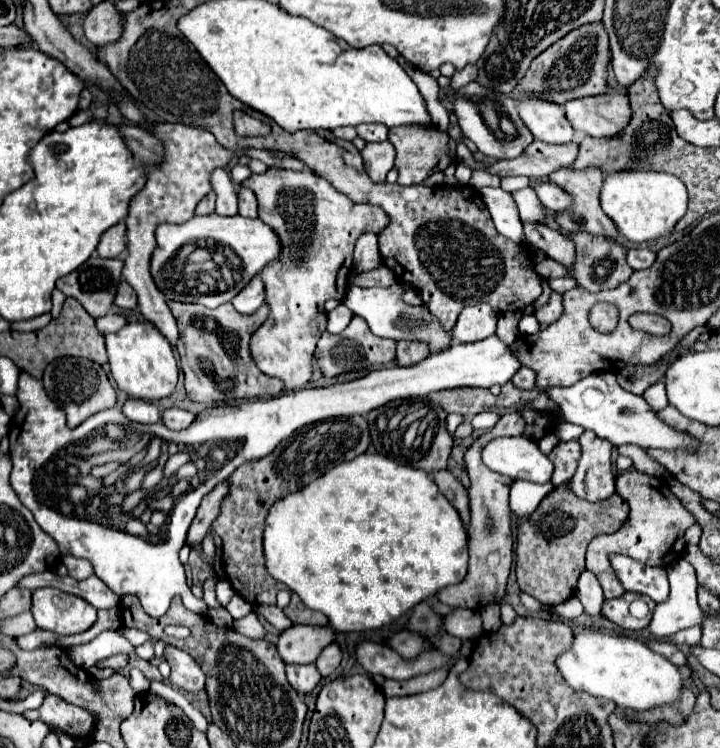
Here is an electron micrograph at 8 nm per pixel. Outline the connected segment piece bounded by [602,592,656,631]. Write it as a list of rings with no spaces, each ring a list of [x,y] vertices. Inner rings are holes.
[[[626,592],[621,597],[618,597],[618,599],[604,601],[604,605],[602,605],[602,615],[604,615],[606,619],[610,619],[612,623],[616,623],[618,627],[622,627],[622,629],[640,631],[640,629],[644,629],[644,627],[650,623],[650,619],[652,619],[652,609],[654,609],[654,607],[656,607],[656,603],[650,601],[648,596],[634,592]],[[637,598],[641,598],[650,605],[650,613],[648,613],[644,619],[636,619],[636,617],[632,617],[630,611],[628,611],[630,601],[634,601]]]

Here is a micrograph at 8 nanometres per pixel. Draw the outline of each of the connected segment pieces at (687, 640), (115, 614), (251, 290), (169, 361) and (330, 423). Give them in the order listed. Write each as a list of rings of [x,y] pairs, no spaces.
[[[695,625],[693,627],[681,630],[670,637],[667,638],[668,641],[674,642],[677,645],[680,644],[688,644],[688,645],[696,645],[699,644],[701,639],[701,627],[699,625]]]
[[[118,607],[102,609],[102,611],[98,611],[98,621],[96,621],[88,631],[84,631],[84,633],[80,633],[80,635],[62,637],[60,647],[64,647],[64,649],[66,649],[66,647],[78,645],[78,643],[88,643],[106,630],[118,629],[121,626],[121,623],[121,612]]]
[[[256,275],[250,285],[246,285],[234,299],[232,299],[232,305],[238,313],[242,315],[252,315],[258,311],[258,307],[264,303],[264,283],[260,279],[260,275]]]
[[[148,321],[128,323],[118,333],[106,335],[106,349],[108,349],[108,363],[112,377],[120,391],[128,393],[130,397],[142,401],[158,401],[176,389],[178,383],[178,367],[174,353],[170,349],[168,339]]]
[[[362,415],[354,417],[336,417],[318,423],[310,423],[310,427],[298,429],[290,435],[286,443],[278,445],[278,451],[266,455],[258,463],[246,463],[230,475],[228,489],[230,493],[222,499],[220,515],[212,523],[212,531],[222,537],[222,565],[226,571],[228,581],[232,587],[252,605],[274,605],[276,593],[286,589],[282,583],[272,579],[264,569],[264,555],[262,555],[262,531],[264,531],[264,517],[274,501],[282,495],[298,491],[302,485],[318,479],[338,463],[350,461],[366,451],[370,443],[368,423]]]

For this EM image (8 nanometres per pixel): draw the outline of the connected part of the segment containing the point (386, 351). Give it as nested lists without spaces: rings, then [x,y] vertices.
[[[352,317],[352,321],[348,323],[348,327],[334,335],[324,331],[318,347],[316,347],[316,359],[318,359],[318,367],[326,377],[334,377],[346,371],[354,371],[354,369],[364,369],[370,365],[384,365],[396,359],[396,341],[394,339],[382,339],[372,335],[366,319],[362,317]]]

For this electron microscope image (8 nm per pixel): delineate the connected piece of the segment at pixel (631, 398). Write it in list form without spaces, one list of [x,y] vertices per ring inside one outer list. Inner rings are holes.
[[[600,371],[588,375],[570,387],[548,387],[546,393],[560,405],[560,411],[568,423],[582,425],[584,429],[594,431],[598,437],[608,439],[614,447],[620,445],[638,445],[642,449],[662,449],[662,451],[698,451],[698,439],[686,431],[678,431],[672,425],[664,423],[658,413],[644,401],[644,397],[634,395],[618,387],[614,373]]]

